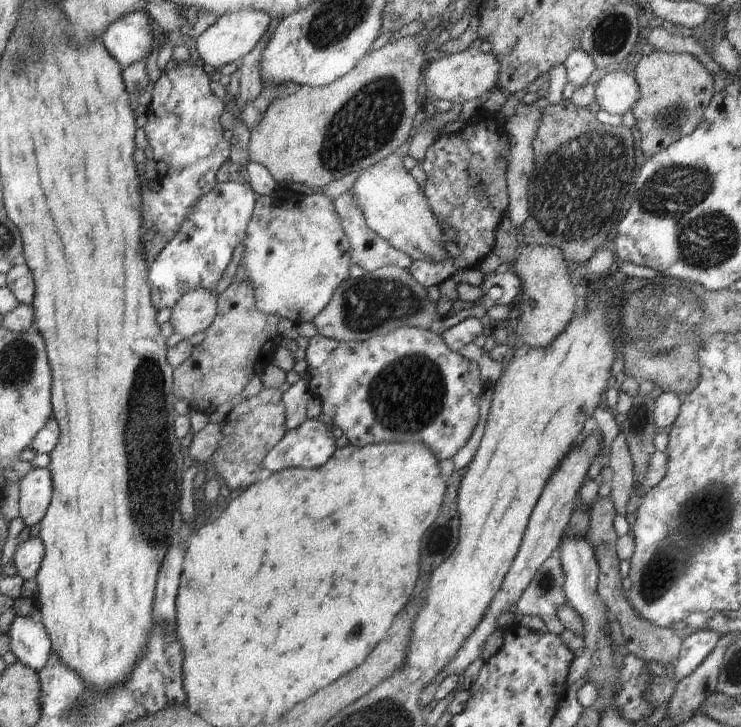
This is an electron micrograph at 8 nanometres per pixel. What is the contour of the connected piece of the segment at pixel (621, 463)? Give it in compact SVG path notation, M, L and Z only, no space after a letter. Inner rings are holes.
M620 432L610 446L609 466L612 468L613 479L610 482L613 505L616 514L624 514L635 484L633 460L629 451L625 434Z

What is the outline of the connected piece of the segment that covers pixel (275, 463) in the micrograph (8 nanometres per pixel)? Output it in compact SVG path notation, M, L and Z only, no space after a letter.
M318 418L306 419L300 426L286 430L285 435L268 451L263 460L264 474L278 472L289 468L302 467L305 469L320 468L329 458L332 458L337 449L332 429L326 428Z

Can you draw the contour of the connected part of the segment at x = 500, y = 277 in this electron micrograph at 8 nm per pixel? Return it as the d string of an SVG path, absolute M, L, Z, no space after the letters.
M511 269L485 278L480 288L484 291L484 301L514 307L514 300L522 292L523 286L521 280Z

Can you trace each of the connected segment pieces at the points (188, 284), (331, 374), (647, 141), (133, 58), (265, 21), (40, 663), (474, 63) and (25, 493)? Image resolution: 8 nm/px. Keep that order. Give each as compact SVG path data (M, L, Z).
M227 181L216 183L216 186L196 200L195 204L188 209L187 217L180 223L175 235L167 242L167 245L160 251L160 254L149 264L149 285L151 290L151 301L154 309L172 308L178 299L189 290L202 287L203 289L216 292L218 281L224 269L232 260L232 252L238 244L242 243L246 236L248 221L252 218L257 194L246 182L237 183Z
M399 326L365 341L339 341L318 333L306 348L309 393L320 398L323 413L332 418L349 444L357 447L380 443L424 443L439 460L456 456L468 442L478 418L480 398L489 387L480 378L478 363L448 348L435 329Z
M662 51L636 56L633 73L640 98L631 111L642 136L642 153L647 159L696 130L715 93L713 73L691 54Z
M138 11L108 25L101 40L122 69L151 54L153 23L145 11Z
M251 8L232 11L218 17L196 40L201 64L210 64L212 68L221 69L226 64L240 62L260 42L260 38L268 30L270 20L272 17L267 12Z
M16 615L6 634L18 661L36 672L44 668L52 650L44 625L39 620Z
M468 47L459 54L450 54L428 64L424 70L428 99L442 99L448 102L464 104L468 100L476 100L487 92L494 91L499 84L499 62L490 52Z
M46 467L32 468L20 479L19 516L25 526L31 527L44 518L52 491L51 474Z

